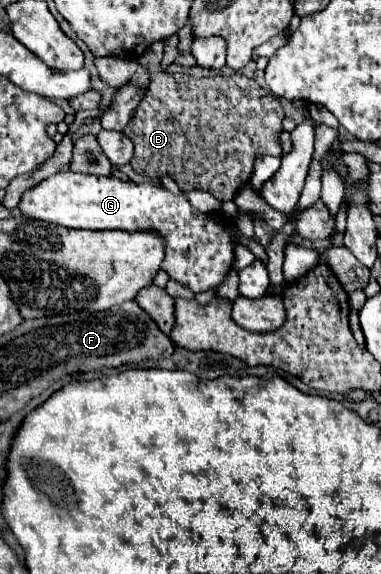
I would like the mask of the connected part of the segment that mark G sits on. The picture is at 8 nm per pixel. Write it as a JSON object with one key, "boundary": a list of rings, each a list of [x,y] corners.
{"boundary":[[[62,170],[24,192],[18,208],[24,216],[66,228],[126,232],[154,230],[164,240],[166,254],[162,260],[162,270],[166,270],[172,280],[190,288],[194,294],[218,288],[234,262],[236,240],[232,240],[224,228],[228,218],[222,212],[200,212],[188,202],[186,192],[172,194],[160,184],[136,184],[122,182],[114,176],[92,176]]]}

